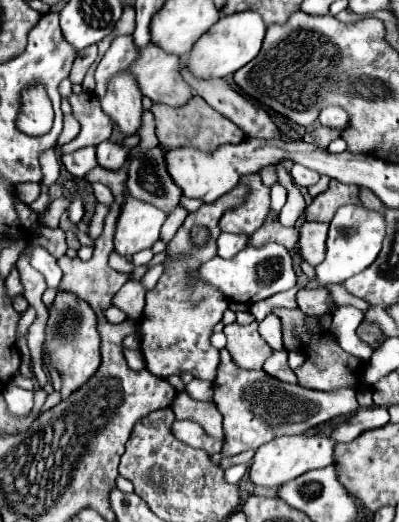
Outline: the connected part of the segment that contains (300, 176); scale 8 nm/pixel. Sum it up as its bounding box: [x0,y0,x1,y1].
[291,165,319,187]

